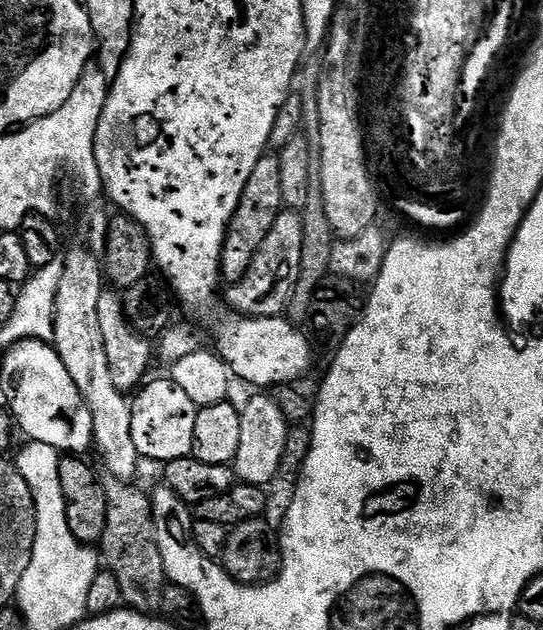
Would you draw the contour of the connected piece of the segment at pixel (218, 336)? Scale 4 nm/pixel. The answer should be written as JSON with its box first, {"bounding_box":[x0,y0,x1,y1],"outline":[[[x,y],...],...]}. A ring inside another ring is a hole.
{"bounding_box":[214,314,313,389],"outline":[[[228,314],[228,319],[223,319],[215,327],[214,350],[226,361],[230,367],[232,376],[236,380],[244,379],[259,389],[275,389],[280,385],[291,385],[299,379],[311,367],[311,347],[313,343],[310,338],[302,335],[300,328],[293,324],[286,317],[274,319],[253,319],[240,317],[238,314]]]}

